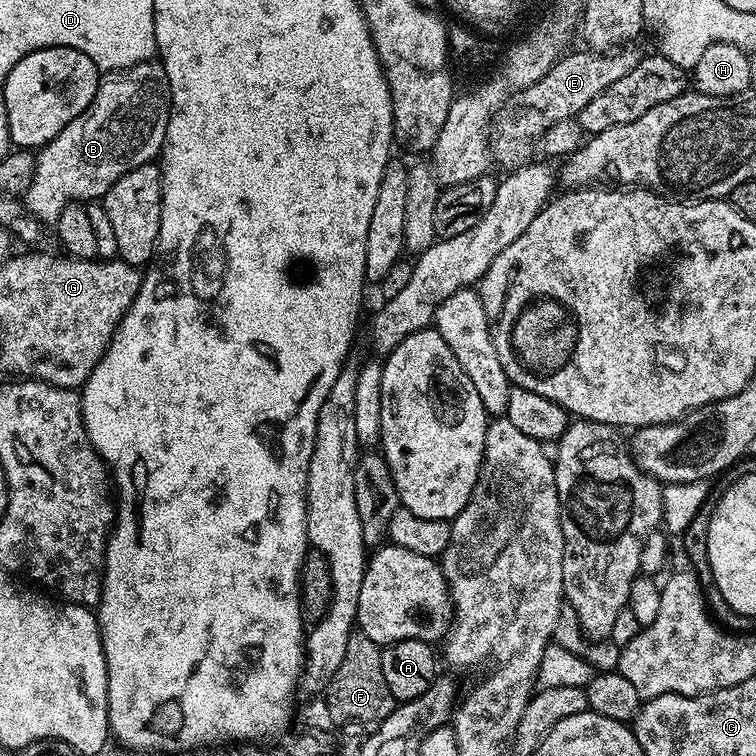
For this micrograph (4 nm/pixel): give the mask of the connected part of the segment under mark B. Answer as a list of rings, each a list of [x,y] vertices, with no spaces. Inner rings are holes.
[[[155,59],[101,79],[90,106],[36,152],[34,182],[22,197],[31,216],[41,225],[55,225],[68,204],[99,201],[122,174],[153,163],[164,145],[169,107],[168,75]]]

